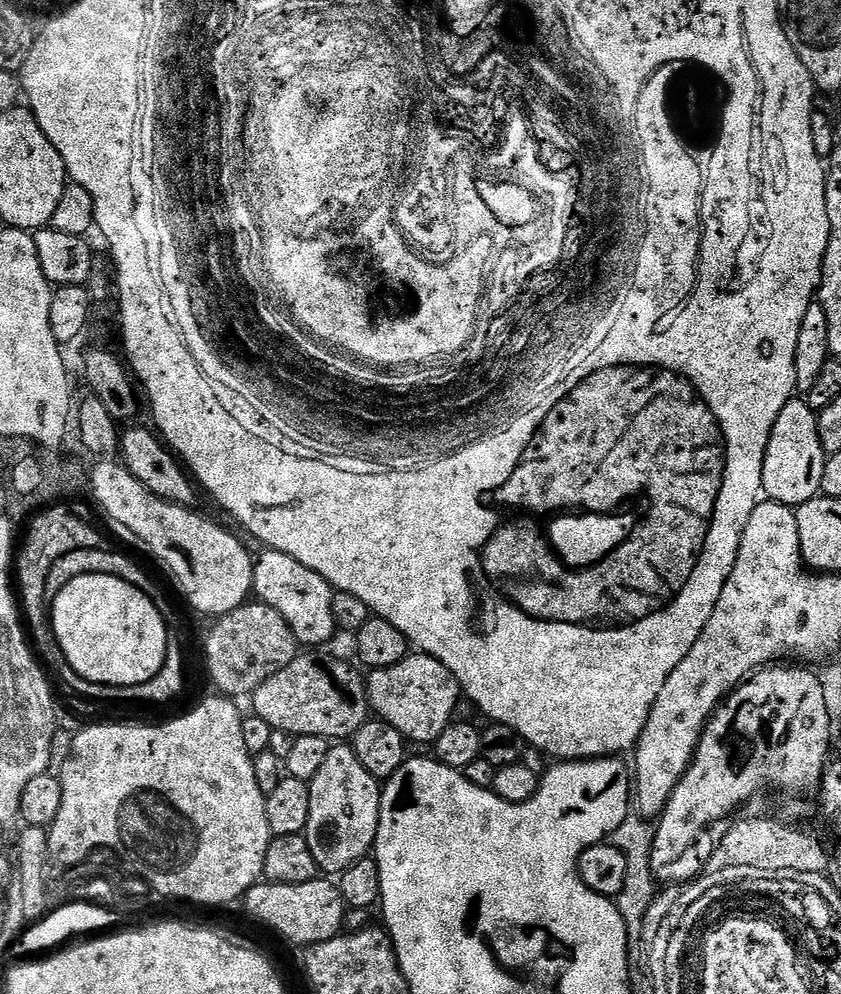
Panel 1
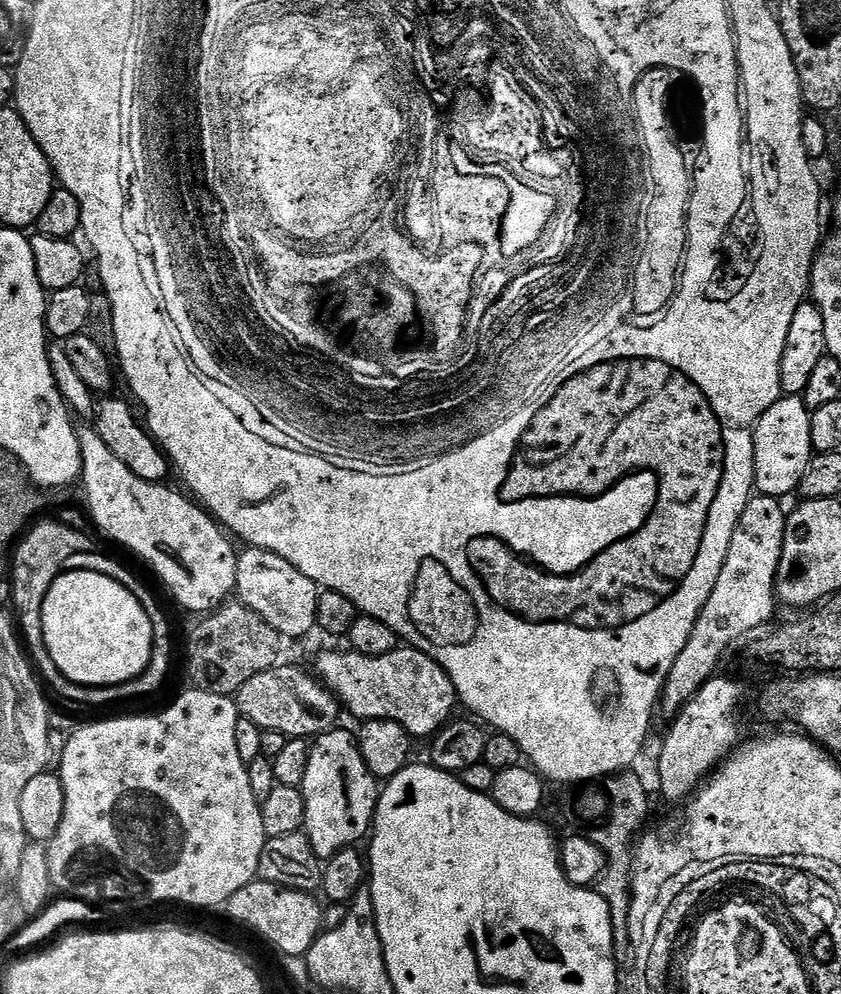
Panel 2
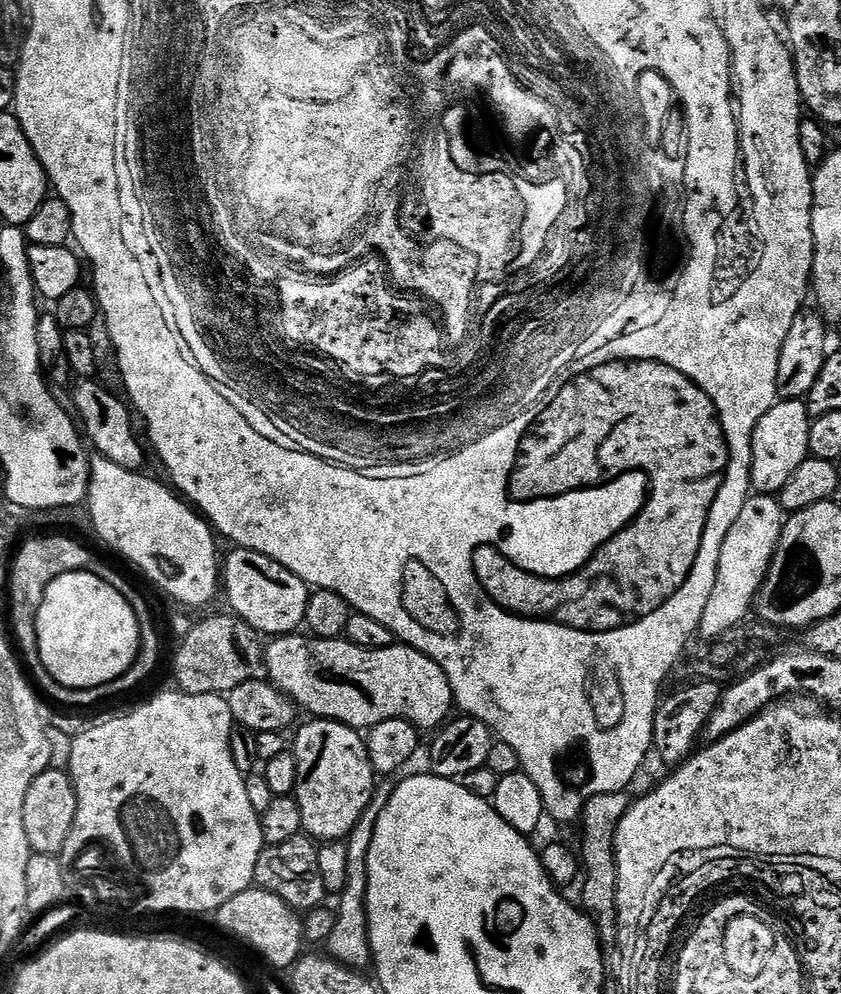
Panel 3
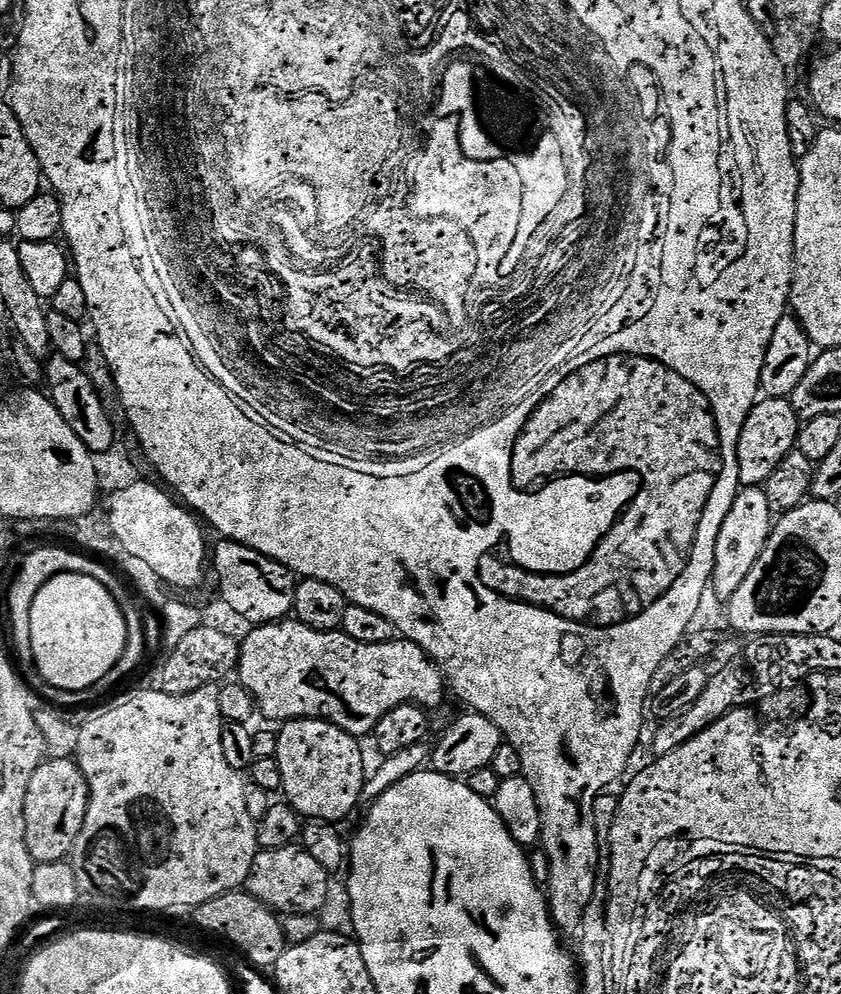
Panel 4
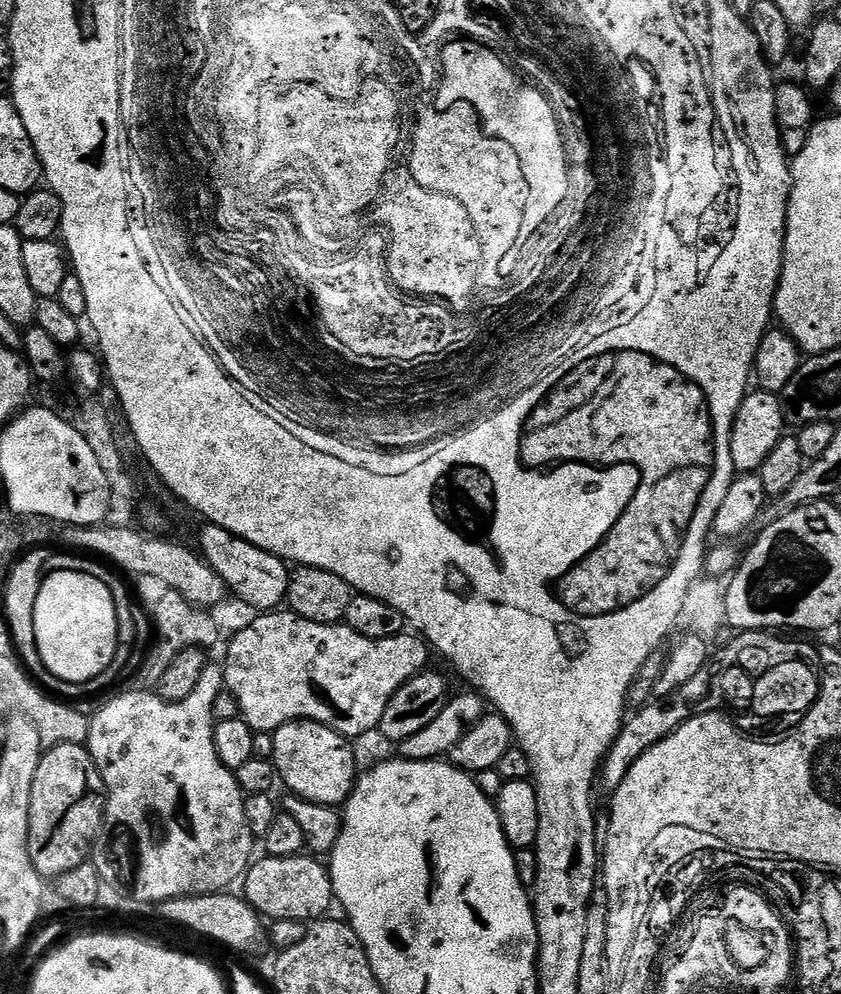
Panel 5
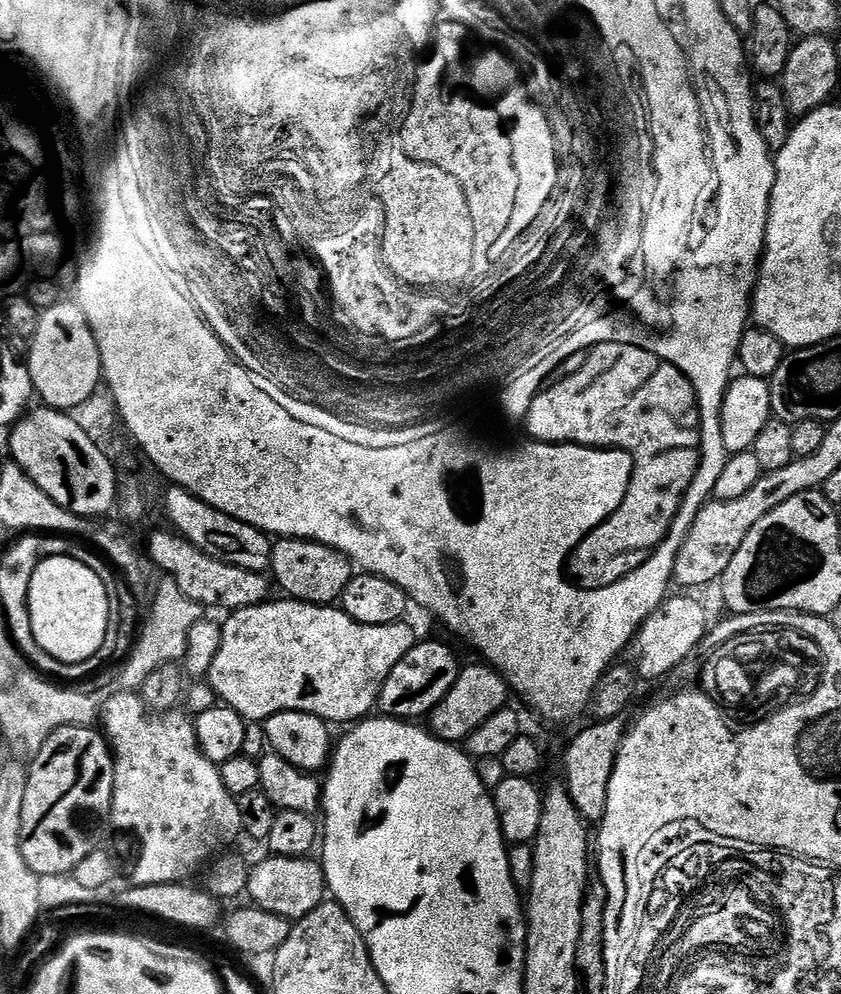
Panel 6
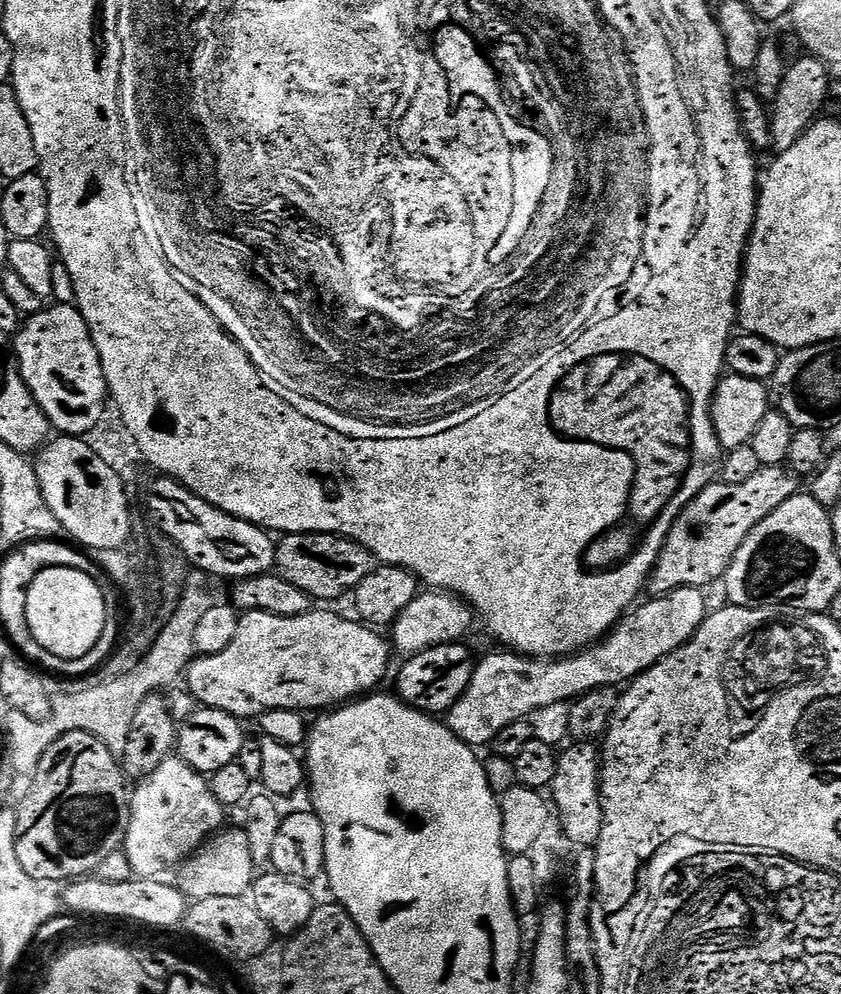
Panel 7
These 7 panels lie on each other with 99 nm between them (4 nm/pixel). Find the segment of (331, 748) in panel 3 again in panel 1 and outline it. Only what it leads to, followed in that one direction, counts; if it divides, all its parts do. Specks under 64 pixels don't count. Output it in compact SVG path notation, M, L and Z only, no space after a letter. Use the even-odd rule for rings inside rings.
M336 742L329 747L321 769L308 784L310 814L302 833L321 873L346 872L373 851L381 791L381 781L372 777L362 762L358 762L351 746Z

